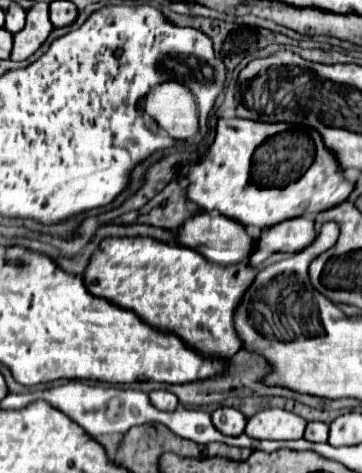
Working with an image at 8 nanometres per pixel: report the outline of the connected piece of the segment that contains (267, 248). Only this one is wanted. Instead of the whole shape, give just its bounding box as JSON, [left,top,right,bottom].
[249,217,317,269]

